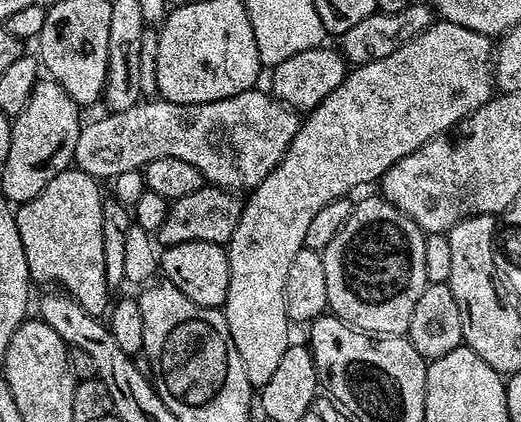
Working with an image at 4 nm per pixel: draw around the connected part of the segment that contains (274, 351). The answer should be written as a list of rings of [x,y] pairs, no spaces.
[[[438,19],[427,30],[423,30],[423,34],[419,34],[415,38],[411,38],[403,46],[399,46],[399,50],[395,50],[395,54],[387,54],[387,58],[379,58],[379,62],[359,64],[352,70],[346,71],[343,82],[339,82],[339,86],[335,86],[335,90],[331,90],[331,94],[327,94],[327,98],[323,98],[323,102],[319,102],[319,106],[308,109],[306,116],[309,117],[306,120],[304,117],[298,123],[295,138],[288,150],[285,151],[285,157],[280,164],[273,167],[273,171],[269,173],[267,178],[263,178],[263,182],[259,187],[252,189],[248,193],[249,200],[247,196],[241,209],[239,226],[235,226],[235,234],[231,234],[227,245],[229,253],[229,285],[227,286],[227,298],[223,305],[223,311],[227,318],[227,326],[231,330],[231,342],[235,342],[235,350],[239,350],[239,358],[243,358],[243,370],[247,370],[247,378],[254,386],[265,384],[267,378],[271,378],[271,374],[275,374],[279,361],[283,359],[283,350],[287,350],[291,343],[291,337],[289,337],[291,321],[285,305],[287,270],[290,268],[295,254],[299,254],[299,250],[305,247],[307,229],[310,226],[311,218],[315,218],[315,214],[319,214],[319,210],[323,210],[323,206],[327,206],[327,202],[335,202],[348,197],[353,194],[349,192],[363,187],[364,184],[371,183],[372,180],[373,183],[380,181],[387,169],[395,162],[399,162],[399,158],[419,150],[429,140],[434,140],[435,137],[446,135],[450,130],[456,129],[457,125],[466,116],[469,116],[475,110],[479,110],[494,95],[494,67],[495,48],[491,43],[490,37],[479,34],[475,30],[467,30],[467,26],[455,26],[455,22]]]

